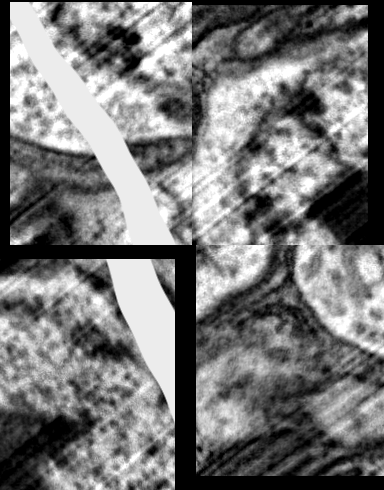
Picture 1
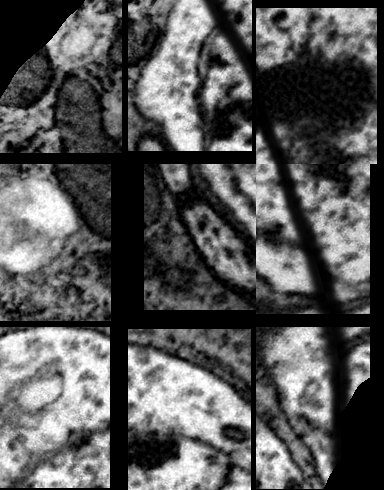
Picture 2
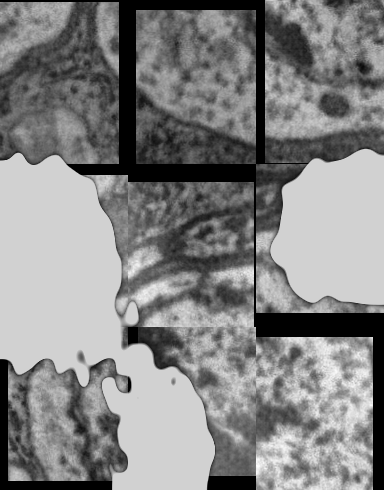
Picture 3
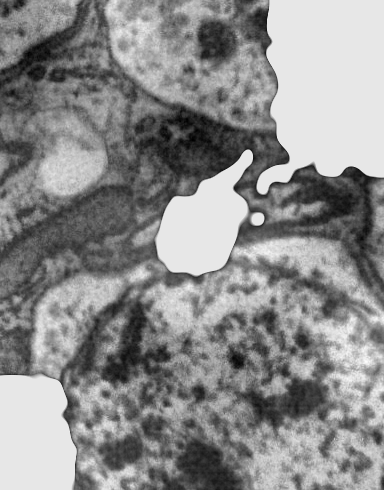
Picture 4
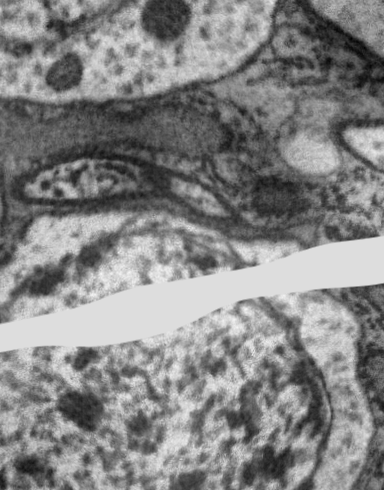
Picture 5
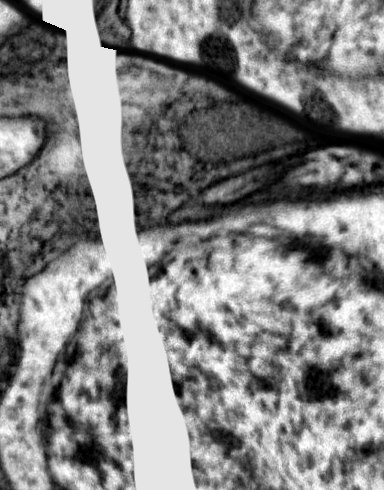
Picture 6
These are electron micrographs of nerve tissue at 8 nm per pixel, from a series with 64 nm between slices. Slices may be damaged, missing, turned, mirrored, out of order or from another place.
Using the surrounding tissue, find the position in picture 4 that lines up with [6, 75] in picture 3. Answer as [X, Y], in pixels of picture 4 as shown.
[16, 74]

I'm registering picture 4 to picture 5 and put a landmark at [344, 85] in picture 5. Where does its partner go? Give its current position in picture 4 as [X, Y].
[37, 94]

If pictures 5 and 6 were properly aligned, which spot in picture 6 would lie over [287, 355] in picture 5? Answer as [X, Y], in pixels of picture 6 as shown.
[90, 337]

